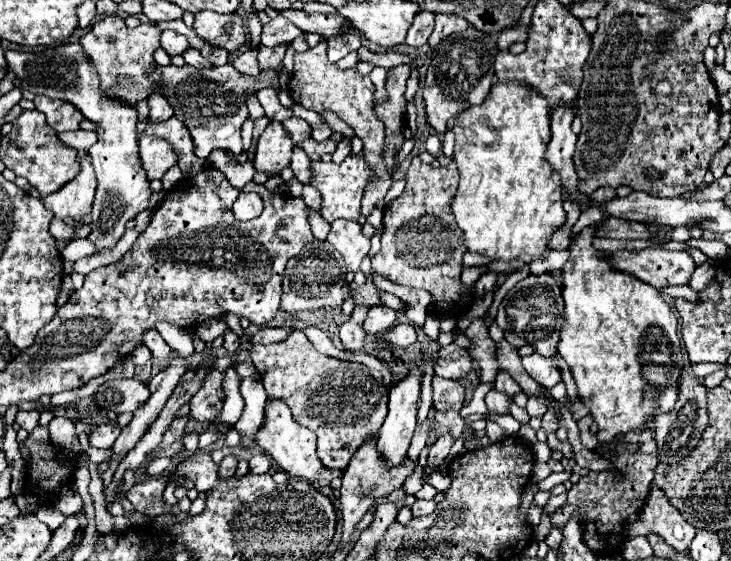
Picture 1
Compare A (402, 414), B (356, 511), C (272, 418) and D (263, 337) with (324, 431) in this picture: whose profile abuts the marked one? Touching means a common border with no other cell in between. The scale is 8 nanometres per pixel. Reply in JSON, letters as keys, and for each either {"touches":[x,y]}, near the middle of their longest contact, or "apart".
{"A":{"touches":[387,411]},"B":{"touches":[357,449]},"C":{"touches":[309,430]},"D":{"touches":[273,342]}}

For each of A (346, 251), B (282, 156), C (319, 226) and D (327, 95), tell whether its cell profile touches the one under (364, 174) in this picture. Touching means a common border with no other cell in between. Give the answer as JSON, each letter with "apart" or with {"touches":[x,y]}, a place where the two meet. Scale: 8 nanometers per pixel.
{"A":{"touches":[343,218]},"B":"apart","C":{"touches":[323,217]},"D":{"touches":[367,183]}}

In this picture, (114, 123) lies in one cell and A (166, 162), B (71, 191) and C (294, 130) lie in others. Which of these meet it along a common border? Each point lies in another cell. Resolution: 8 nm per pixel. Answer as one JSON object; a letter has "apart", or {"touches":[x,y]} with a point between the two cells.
{"A":{"touches":[140,160]},"B":{"touches":[96,185]},"C":"apart"}

